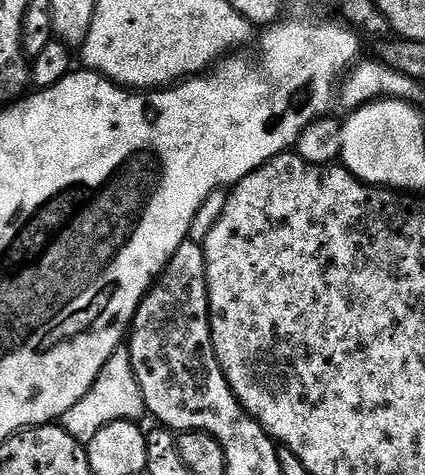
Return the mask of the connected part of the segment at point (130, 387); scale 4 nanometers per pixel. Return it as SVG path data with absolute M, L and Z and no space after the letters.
M122 346L113 351L111 358L107 358L91 390L87 390L87 394L83 394L83 398L79 398L79 402L75 402L75 406L71 406L71 410L61 416L59 424L67 430L67 434L71 434L71 438L88 446L91 438L95 438L95 434L99 434L103 426L111 426L111 422L120 420L137 422L146 412L143 390L139 390L135 370L132 369L131 354L128 347Z

